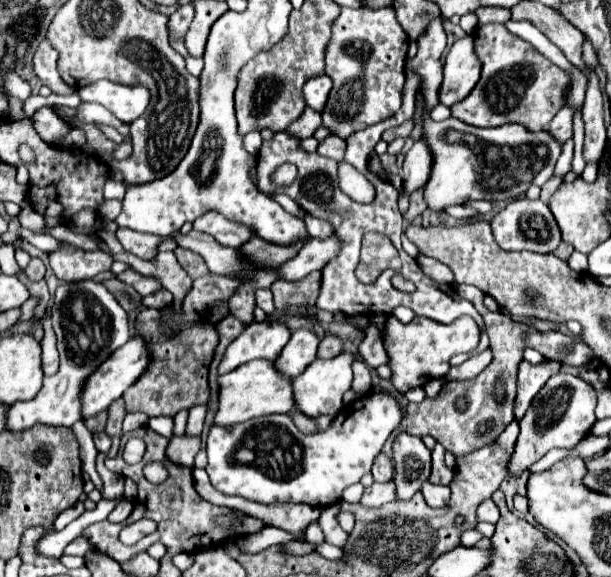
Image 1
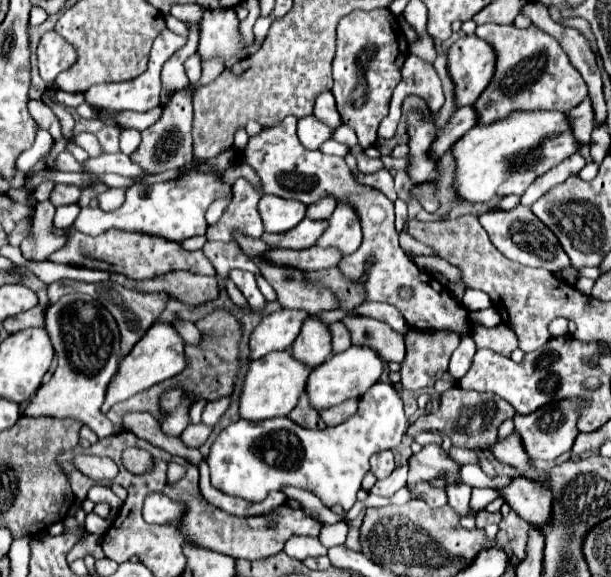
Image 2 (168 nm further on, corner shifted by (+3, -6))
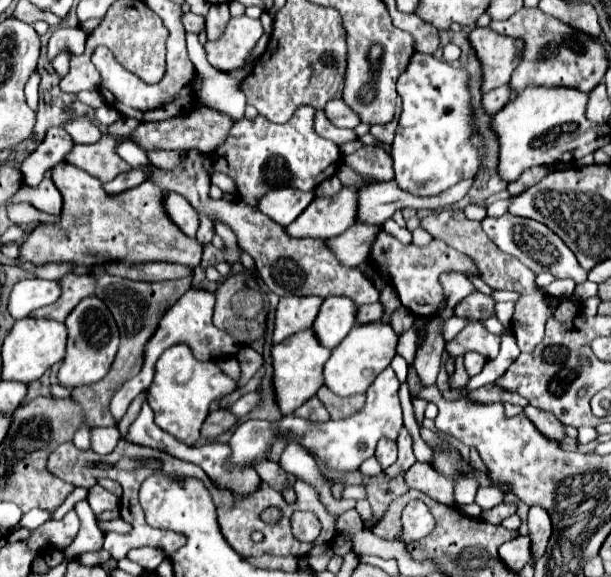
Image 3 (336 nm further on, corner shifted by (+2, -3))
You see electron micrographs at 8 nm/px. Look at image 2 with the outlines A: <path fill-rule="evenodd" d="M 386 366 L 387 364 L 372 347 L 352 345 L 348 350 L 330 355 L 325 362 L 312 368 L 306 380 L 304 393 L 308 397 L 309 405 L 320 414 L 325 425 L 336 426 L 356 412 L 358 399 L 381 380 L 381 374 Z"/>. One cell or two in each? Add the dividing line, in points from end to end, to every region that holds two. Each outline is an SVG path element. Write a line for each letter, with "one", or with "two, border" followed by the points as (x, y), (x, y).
A: two, border (357, 399), (350, 398), (318, 412)

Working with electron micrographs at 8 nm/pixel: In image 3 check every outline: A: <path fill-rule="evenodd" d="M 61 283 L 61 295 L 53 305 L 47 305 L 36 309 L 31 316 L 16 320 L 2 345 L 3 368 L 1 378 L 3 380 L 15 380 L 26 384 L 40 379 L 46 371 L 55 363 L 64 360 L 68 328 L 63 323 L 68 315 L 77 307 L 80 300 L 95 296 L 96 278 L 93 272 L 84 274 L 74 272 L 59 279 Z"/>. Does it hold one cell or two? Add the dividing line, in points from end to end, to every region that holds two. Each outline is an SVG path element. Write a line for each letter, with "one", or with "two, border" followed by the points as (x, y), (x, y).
A: two, border (30, 316), (51, 318), (62, 322)

